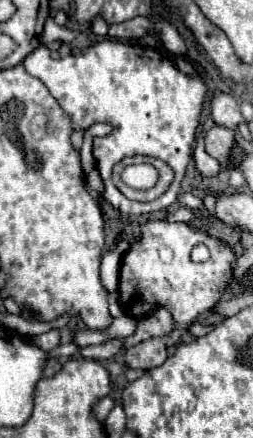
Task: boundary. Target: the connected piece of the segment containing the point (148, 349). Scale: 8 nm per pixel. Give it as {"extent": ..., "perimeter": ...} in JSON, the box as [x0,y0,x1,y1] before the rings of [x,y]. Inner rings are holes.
{"extent":[119,219,235,369],"perimeter":[[[151,219],[147,223],[131,223],[125,227],[121,237],[127,239],[131,245],[129,251],[123,255],[121,277],[119,277],[119,297],[121,297],[119,301],[125,313],[141,319],[153,313],[159,305],[163,305],[171,311],[173,319],[177,321],[177,327],[167,337],[149,339],[127,349],[125,361],[129,367],[153,369],[167,359],[167,347],[181,339],[189,323],[195,321],[199,313],[211,311],[215,307],[225,285],[231,279],[231,263],[235,253],[219,239],[213,239],[201,231],[195,231],[187,223],[165,223],[159,219]],[[135,235],[141,235],[143,241],[133,241]],[[199,243],[211,247],[209,261],[195,263],[191,259],[191,251]]]}

